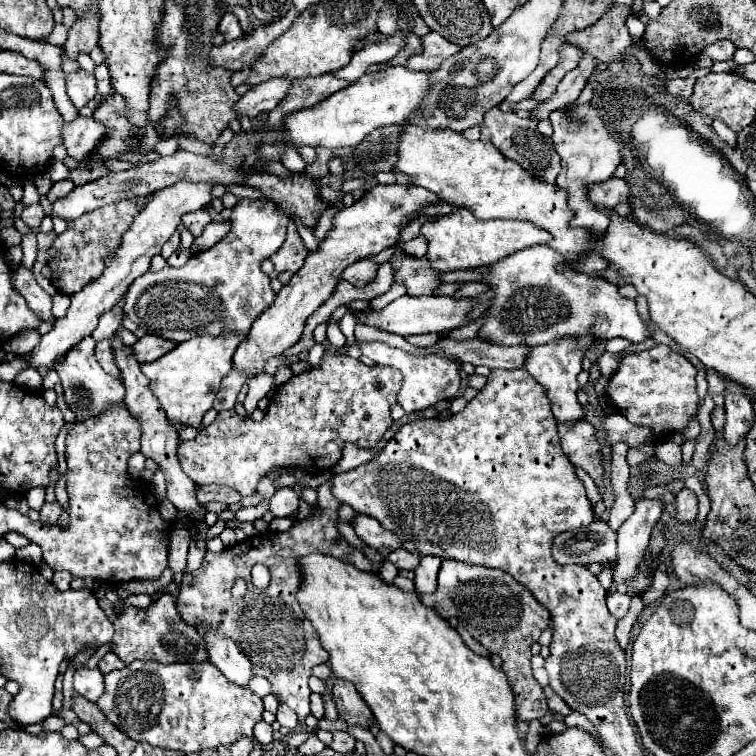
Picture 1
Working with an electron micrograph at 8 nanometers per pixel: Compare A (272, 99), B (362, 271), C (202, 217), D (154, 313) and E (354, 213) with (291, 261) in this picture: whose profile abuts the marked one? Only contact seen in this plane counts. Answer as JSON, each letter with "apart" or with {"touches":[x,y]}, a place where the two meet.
{"A":"apart","B":"apart","C":"apart","D":{"touches":[284,239]},"E":{"touches":[302,265]}}

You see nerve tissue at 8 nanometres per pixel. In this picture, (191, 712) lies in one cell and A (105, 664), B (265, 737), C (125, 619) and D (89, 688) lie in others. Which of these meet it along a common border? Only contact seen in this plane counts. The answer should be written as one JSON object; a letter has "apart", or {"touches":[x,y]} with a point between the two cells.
{"A":{"touches":[113,670]},"B":{"touches":[253,727]},"C":{"touches":[167,663]},"D":{"touches":[104,688]}}

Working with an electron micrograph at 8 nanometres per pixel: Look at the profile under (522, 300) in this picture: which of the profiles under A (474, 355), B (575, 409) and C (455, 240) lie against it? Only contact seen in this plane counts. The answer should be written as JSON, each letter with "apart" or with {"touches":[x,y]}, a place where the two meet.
{"A":{"touches":[502,345]},"B":{"touches":[568,336]},"C":{"touches":[518,251]}}

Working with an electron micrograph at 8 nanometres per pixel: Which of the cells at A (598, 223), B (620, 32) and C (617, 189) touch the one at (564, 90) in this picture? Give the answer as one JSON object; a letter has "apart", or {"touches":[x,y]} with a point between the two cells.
{"A":{"touches":[559,108]},"B":{"touches":[592,54]},"C":"apart"}

